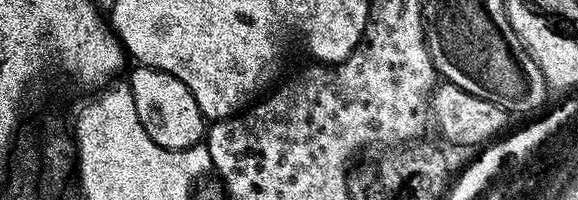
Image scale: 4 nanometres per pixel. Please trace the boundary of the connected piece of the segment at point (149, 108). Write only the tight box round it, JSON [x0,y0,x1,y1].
[128,65,208,150]

